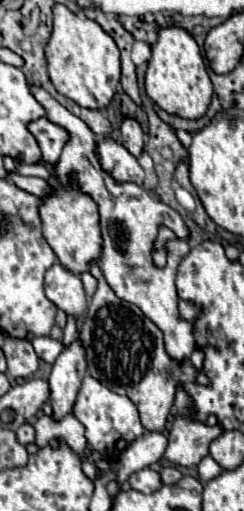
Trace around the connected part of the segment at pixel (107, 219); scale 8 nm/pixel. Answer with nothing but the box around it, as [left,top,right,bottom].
[31,86,197,362]

